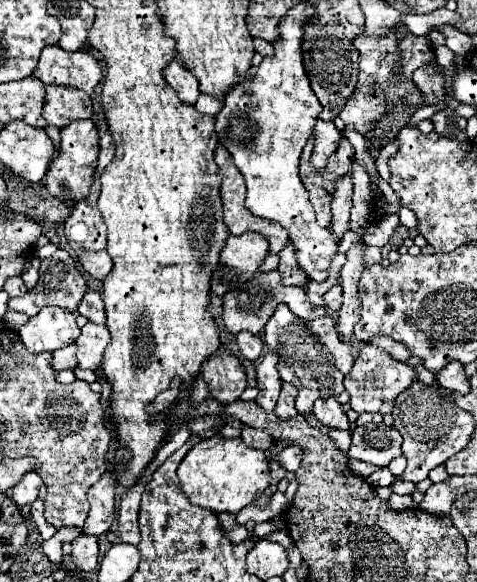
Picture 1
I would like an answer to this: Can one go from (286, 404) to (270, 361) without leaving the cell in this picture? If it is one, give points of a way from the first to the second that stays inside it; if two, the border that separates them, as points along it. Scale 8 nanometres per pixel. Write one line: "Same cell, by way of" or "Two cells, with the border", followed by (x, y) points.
Two cells, with the border (274, 412), (275, 405), (278, 401), (278, 396), (280, 395), (282, 382)

